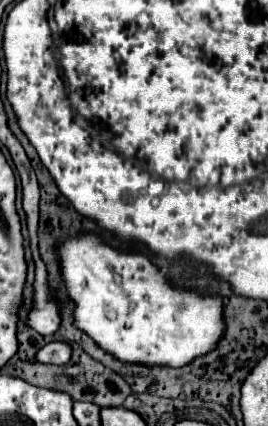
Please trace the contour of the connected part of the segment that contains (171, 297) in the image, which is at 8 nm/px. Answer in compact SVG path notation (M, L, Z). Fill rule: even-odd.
M76 236L60 246L60 270L76 304L76 326L118 360L178 368L214 350L224 332L222 302L172 288L146 254L114 250L98 236Z

